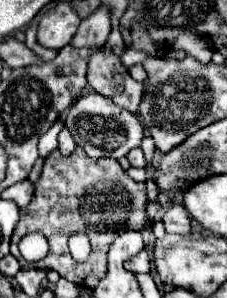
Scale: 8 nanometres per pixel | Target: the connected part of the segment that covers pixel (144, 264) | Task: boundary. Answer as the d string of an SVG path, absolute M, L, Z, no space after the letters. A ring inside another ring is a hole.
M143 250L141 254L137 254L137 258L133 258L129 262L129 268L135 270L135 272L149 272L151 270L151 260L149 260L149 254Z

